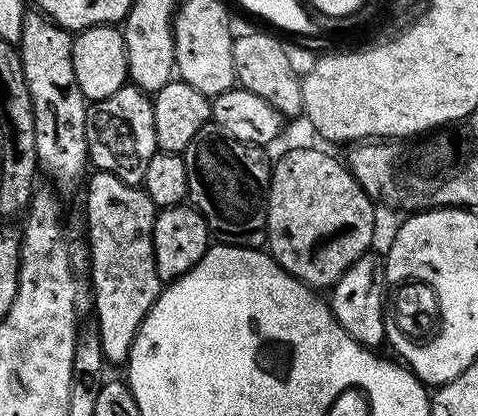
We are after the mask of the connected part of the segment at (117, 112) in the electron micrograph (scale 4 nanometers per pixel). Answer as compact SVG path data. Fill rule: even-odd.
M127 85L116 89L112 97L93 100L86 109L86 144L89 162L97 170L112 173L125 183L141 185L148 161L158 150L151 96L139 87Z

